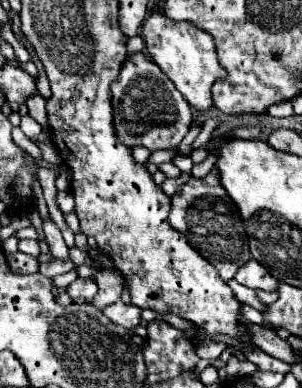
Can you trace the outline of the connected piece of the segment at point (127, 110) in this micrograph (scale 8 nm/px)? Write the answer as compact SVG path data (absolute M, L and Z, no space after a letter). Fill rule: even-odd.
M134 54L126 58L122 64L120 76L112 84L112 110L114 110L114 130L116 130L116 140L122 142L128 148L144 146L150 152L156 150L172 150L180 144L180 140L186 136L190 124L192 124L192 110L190 104L184 100L184 96L176 90L172 80L144 54Z

